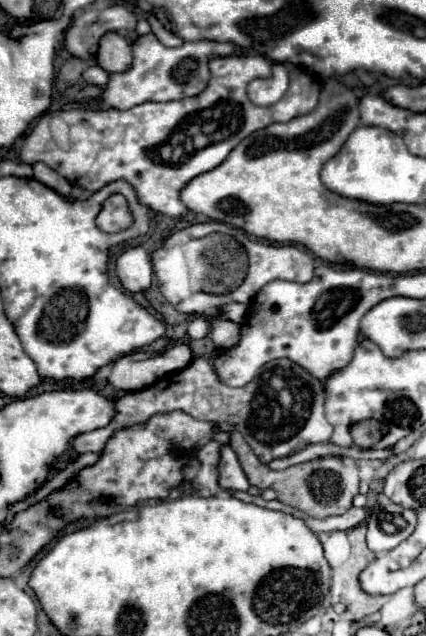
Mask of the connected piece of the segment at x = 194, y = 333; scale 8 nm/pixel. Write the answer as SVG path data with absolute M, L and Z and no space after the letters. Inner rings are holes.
M198 316L188 324L188 334L190 338L204 338L210 332L210 318Z

